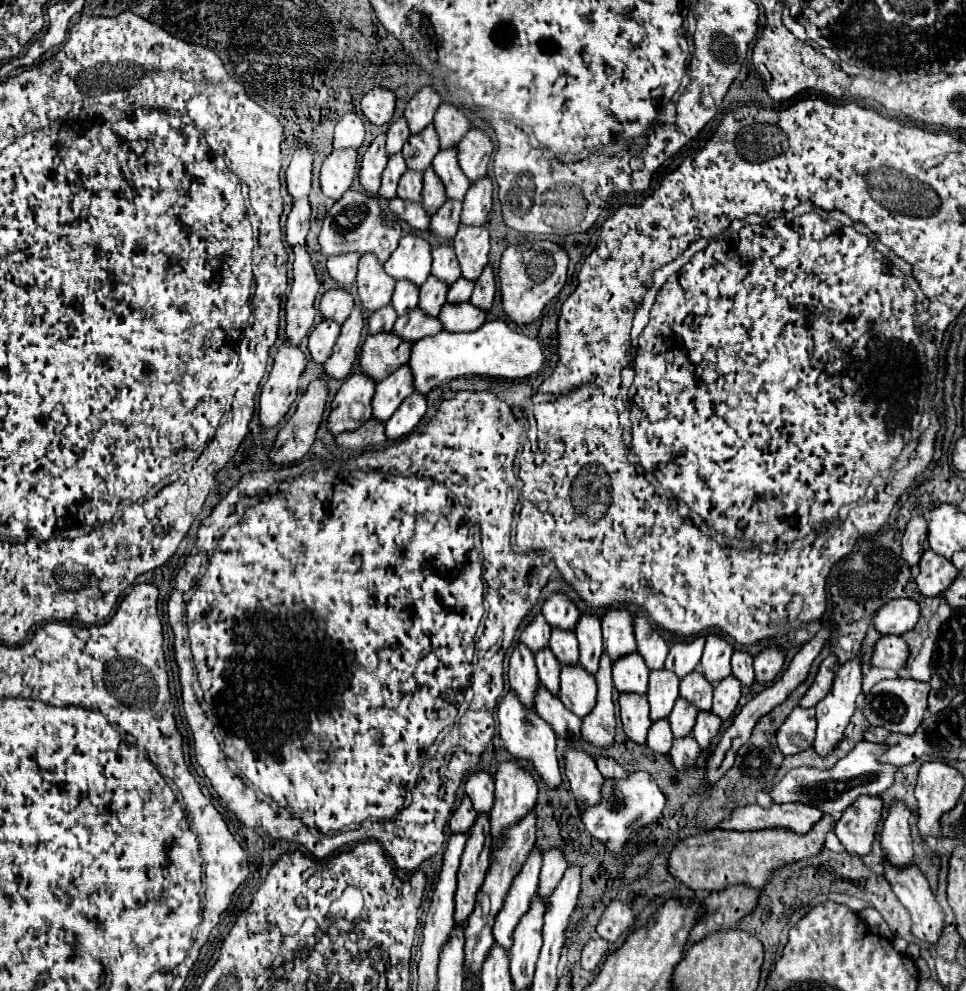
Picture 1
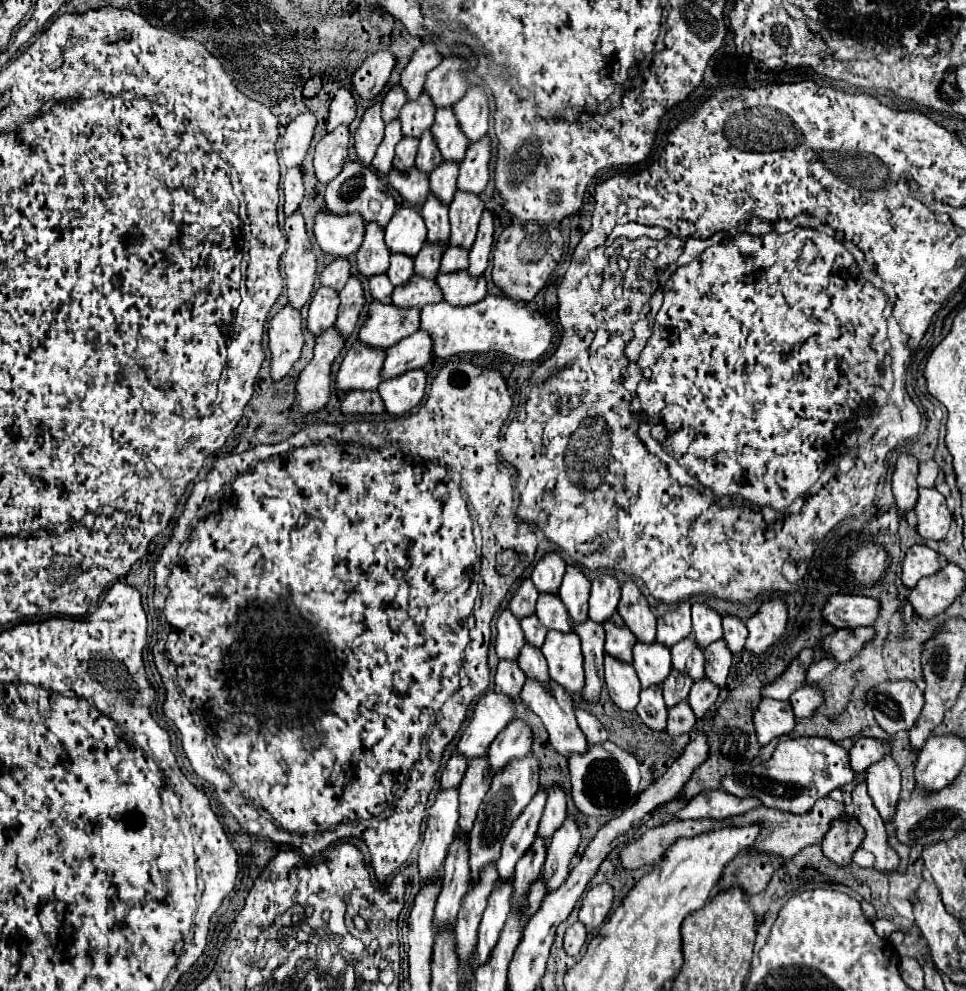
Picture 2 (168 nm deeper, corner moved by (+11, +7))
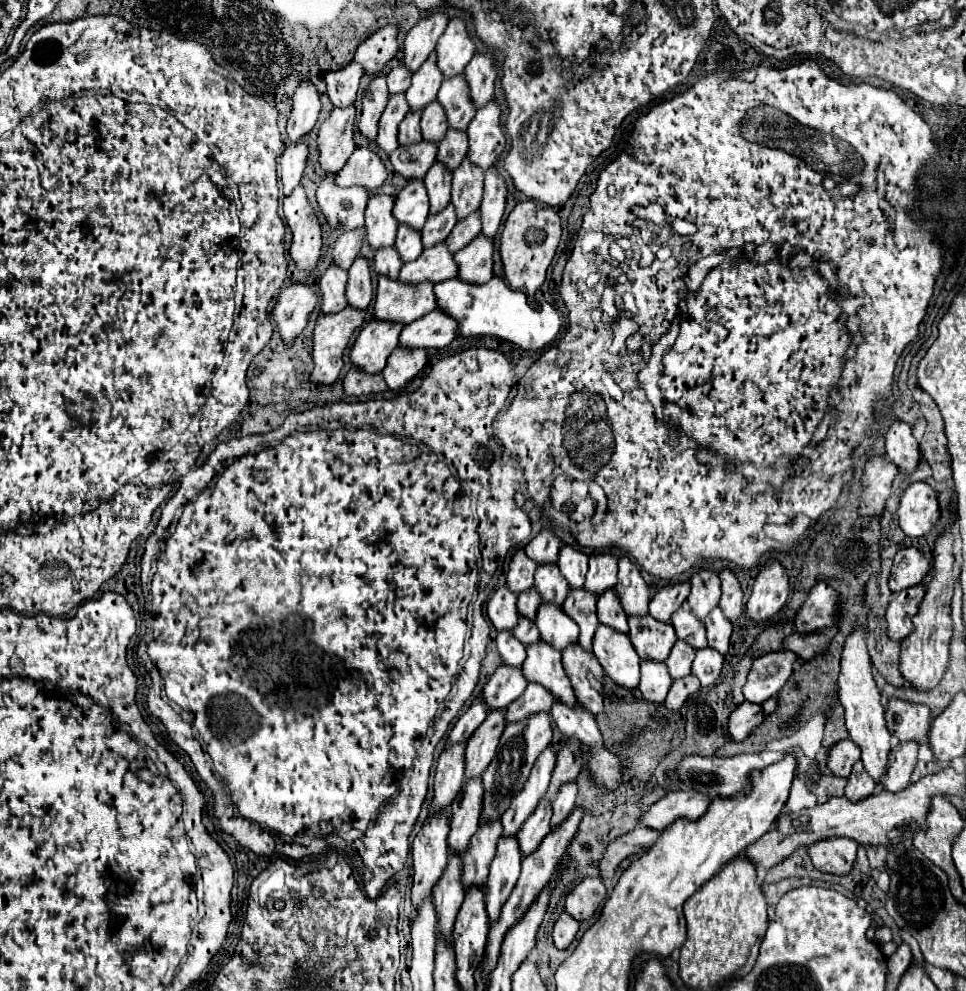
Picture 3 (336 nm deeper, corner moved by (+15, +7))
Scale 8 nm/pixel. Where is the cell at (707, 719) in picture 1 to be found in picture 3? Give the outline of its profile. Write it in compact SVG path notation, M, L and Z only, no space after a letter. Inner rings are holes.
M705 646L705 648L697 650L697 654L695 654L693 674L697 674L697 678L701 680L703 686L711 686L717 682L717 678L721 674L721 666L723 666L723 654Z

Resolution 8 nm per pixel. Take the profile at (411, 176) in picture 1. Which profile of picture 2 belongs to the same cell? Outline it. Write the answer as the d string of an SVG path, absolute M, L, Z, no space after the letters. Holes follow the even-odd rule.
M403 138L397 144L395 158L393 158L393 168L399 172L409 172L415 166L415 154L417 154L419 140L417 138Z

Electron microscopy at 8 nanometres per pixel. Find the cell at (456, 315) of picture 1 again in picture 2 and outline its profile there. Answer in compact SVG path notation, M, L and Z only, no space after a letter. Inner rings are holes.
M467 270L463 274L439 274L437 276L437 286L443 292L443 300L449 302L451 306L471 306L477 304L485 298L485 278L469 278Z

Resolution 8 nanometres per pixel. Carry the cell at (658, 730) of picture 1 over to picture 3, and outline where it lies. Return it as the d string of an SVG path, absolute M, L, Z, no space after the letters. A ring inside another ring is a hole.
M651 658L649 660L641 660L639 688L641 688L643 696L649 702L663 704L671 682L673 682L673 678L671 678L665 662L657 662L657 660L651 660Z

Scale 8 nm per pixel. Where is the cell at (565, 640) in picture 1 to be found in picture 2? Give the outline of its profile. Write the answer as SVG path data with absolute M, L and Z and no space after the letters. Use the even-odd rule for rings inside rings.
M549 594L539 596L535 614L547 630L557 630L563 634L569 634L573 630L569 622L569 614L565 614L565 606L561 606L561 600L557 596L549 596Z

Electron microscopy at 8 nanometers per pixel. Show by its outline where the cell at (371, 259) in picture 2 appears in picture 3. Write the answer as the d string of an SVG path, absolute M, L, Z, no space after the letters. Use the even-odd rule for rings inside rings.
M373 194L369 198L365 210L365 228L367 228L367 242L373 246L373 250L395 244L399 224L393 216L393 204L395 204L393 196Z

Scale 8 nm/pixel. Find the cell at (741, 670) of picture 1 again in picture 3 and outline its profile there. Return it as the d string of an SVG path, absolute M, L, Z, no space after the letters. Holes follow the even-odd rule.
M723 568L719 572L719 578L721 578L721 588L723 588L719 606L723 608L723 614L731 622L735 622L737 618L743 616L743 588L741 588L741 584L739 584L733 570Z

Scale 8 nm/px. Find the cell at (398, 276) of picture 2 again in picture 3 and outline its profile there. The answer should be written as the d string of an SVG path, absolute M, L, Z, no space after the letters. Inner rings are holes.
M399 224L399 232L397 232L397 240L395 246L403 258L403 262L411 262L417 256L421 256L423 244L421 244L421 232L413 230L413 226L407 224Z

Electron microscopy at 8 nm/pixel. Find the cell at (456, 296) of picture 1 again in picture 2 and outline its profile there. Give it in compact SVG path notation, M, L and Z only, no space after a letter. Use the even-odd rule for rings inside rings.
M449 246L445 252L443 252L443 258L441 258L441 274L451 274L451 272L461 272L461 270L467 270L467 256L469 256L469 250L457 250L453 246Z

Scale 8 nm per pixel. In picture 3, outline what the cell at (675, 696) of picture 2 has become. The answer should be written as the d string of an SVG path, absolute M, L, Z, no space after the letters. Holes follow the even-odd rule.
M677 640L675 646L671 648L669 658L665 660L669 666L669 674L671 678L685 678L685 674L691 672L691 664L693 664L693 654L695 648L689 646L685 640Z

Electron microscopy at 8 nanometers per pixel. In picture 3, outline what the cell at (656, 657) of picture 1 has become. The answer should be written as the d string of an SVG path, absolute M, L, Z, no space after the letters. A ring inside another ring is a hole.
M627 556L619 558L619 576L615 590L627 614L647 614L649 588L641 578L639 568Z

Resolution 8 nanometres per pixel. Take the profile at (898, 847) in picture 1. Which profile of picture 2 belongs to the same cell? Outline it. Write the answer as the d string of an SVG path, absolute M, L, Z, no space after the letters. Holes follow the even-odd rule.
M885 756L875 766L869 766L867 788L873 806L877 808L881 818L885 822L893 820L899 802L899 792L901 792L901 772L891 756Z

